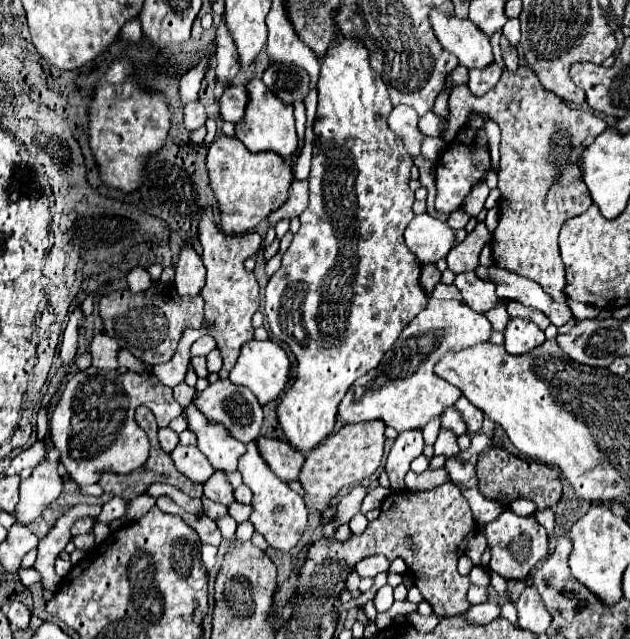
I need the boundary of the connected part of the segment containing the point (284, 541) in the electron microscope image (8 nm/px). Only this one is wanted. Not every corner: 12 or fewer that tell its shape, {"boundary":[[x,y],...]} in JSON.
{"boundary":[[257,441],[239,459],[255,525],[291,551],[307,527],[303,497],[275,477]]}

